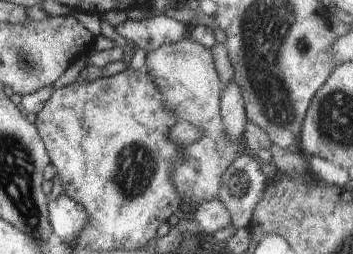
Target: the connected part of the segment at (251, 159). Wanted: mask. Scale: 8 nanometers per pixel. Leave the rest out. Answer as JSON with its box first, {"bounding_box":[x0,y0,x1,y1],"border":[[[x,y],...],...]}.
{"bounding_box":[219,150,267,228],"border":[[[242,150],[227,167],[222,177],[219,198],[229,210],[236,228],[249,228],[258,203],[267,189],[262,163],[247,150]]]}

